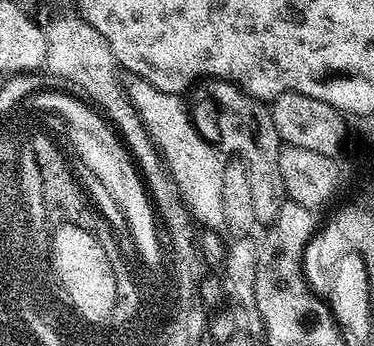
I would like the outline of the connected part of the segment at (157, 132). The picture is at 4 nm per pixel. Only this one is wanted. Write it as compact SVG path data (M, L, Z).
M125 71L121 83L127 91L142 125L152 128L154 138L163 147L172 164L174 177L180 183L181 191L185 192L189 206L184 209L196 222L206 223L206 228L224 228L223 199L221 198L223 173L225 166L216 162L215 151L204 146L206 136L197 132L189 111L185 108L184 98L181 95L163 93L163 89L155 89L151 81L139 77L135 73Z

